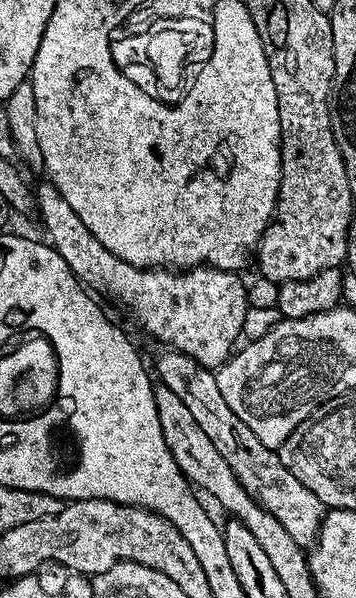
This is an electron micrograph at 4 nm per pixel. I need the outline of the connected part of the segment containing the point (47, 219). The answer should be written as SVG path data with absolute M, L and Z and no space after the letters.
M48 182L36 185L35 208L38 213L41 211L41 224L45 227L46 234L44 235L48 243L53 245L54 250L63 258L63 262L71 266L71 270L86 289L94 293L102 292L103 295L126 304L137 315L138 322L159 343L165 344L161 346L174 352L187 354L195 358L195 362L199 362L203 367L214 370L220 368L233 355L238 347L237 340L242 339L243 318L247 318L247 310L250 308L249 289L246 281L241 281L237 272L224 272L222 268L208 266L188 270L140 268L131 262L123 262L123 258L111 254L111 250L107 250L107 246L103 246L103 242L99 242L99 238L95 238L95 234L91 234L87 226L83 226L79 214L75 214L75 210L67 206L67 202L59 194L57 187Z

